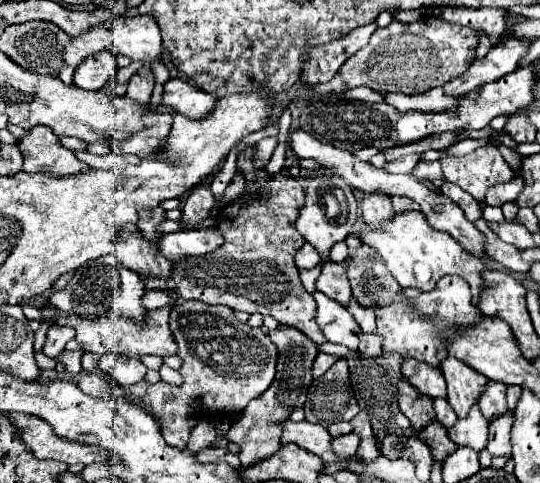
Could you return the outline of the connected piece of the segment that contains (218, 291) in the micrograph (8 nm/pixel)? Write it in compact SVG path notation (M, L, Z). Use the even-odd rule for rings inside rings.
M248 147L238 157L238 167L244 169L246 187L252 187L254 193L248 193L248 189L232 203L224 205L220 209L218 229L224 235L224 245L208 255L196 257L196 259L182 259L180 263L172 263L170 277L142 277L146 291L176 291L182 301L204 301L208 305L226 305L234 311L246 311L246 313L260 313L260 315L272 315L282 325L294 327L308 335L314 343L324 343L324 335L320 327L316 325L316 301L312 295L306 293L302 287L298 269L294 265L294 253L304 245L304 237L296 231L296 219L300 215L300 207L304 207L304 189L298 183L298 179L288 175L274 175L270 177L266 171L254 171L252 167L252 147ZM262 187L270 189L270 195L262 195Z

